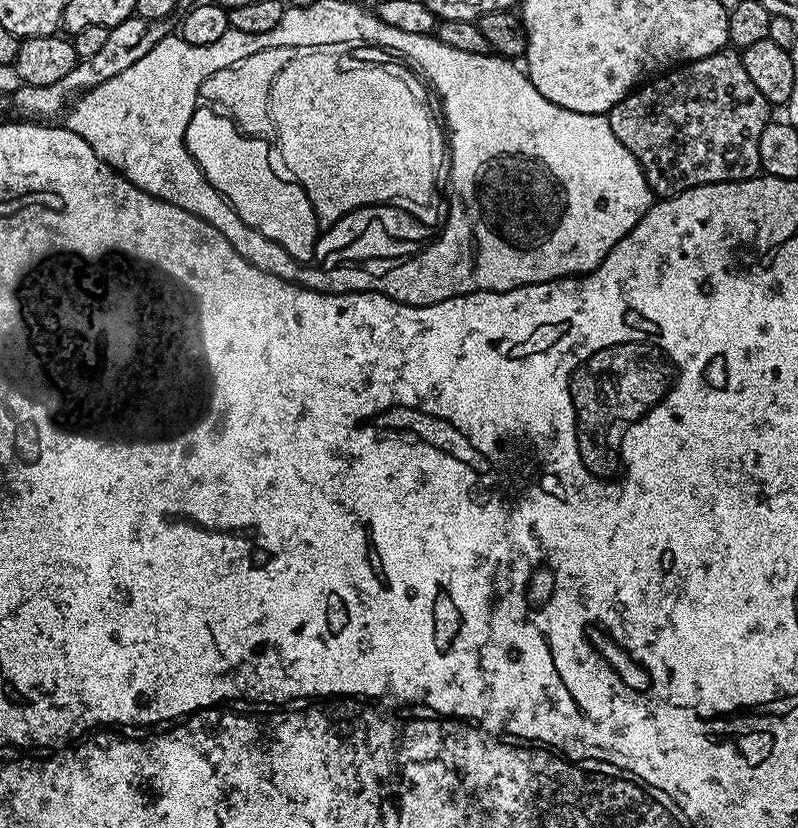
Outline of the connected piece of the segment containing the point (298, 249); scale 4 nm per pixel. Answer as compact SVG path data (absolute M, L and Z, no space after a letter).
M212 106L197 107L186 126L184 139L204 177L227 198L229 207L235 209L244 224L266 234L268 240L278 242L298 263L306 264L316 256L316 211L302 185L288 178L282 180L272 169L268 142L246 135L229 116Z

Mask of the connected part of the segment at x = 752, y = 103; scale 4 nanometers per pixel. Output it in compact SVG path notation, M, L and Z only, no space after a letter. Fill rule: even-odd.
M721 50L701 60L681 64L631 91L606 113L614 138L634 154L653 197L677 196L694 186L748 180L761 171L758 138L770 123L770 105L746 74L743 55Z

